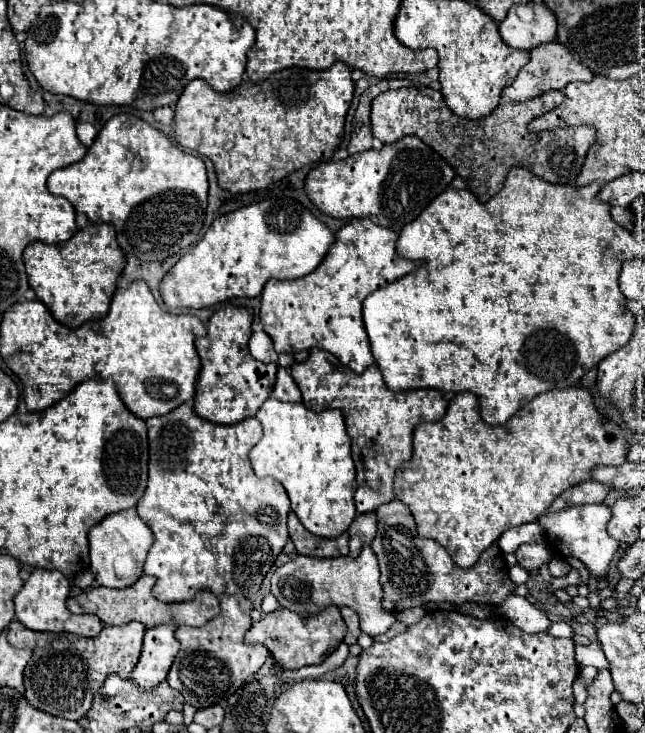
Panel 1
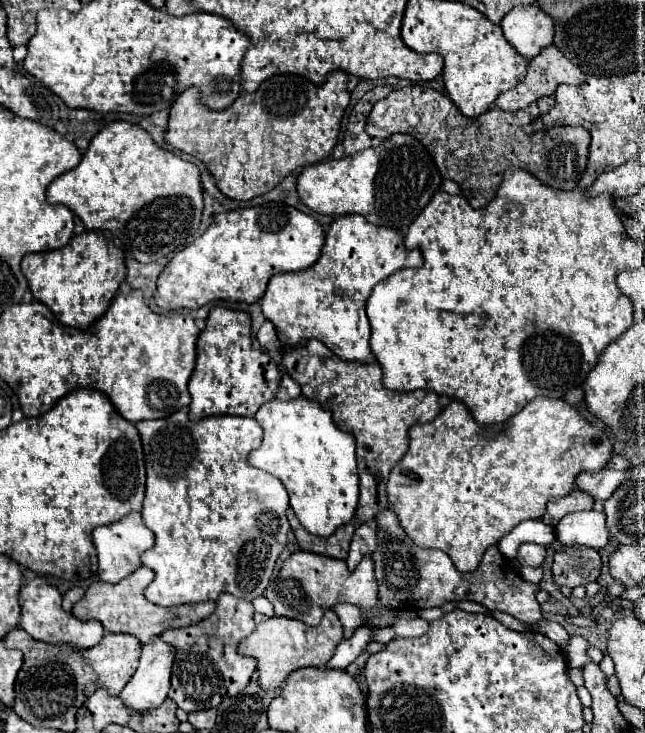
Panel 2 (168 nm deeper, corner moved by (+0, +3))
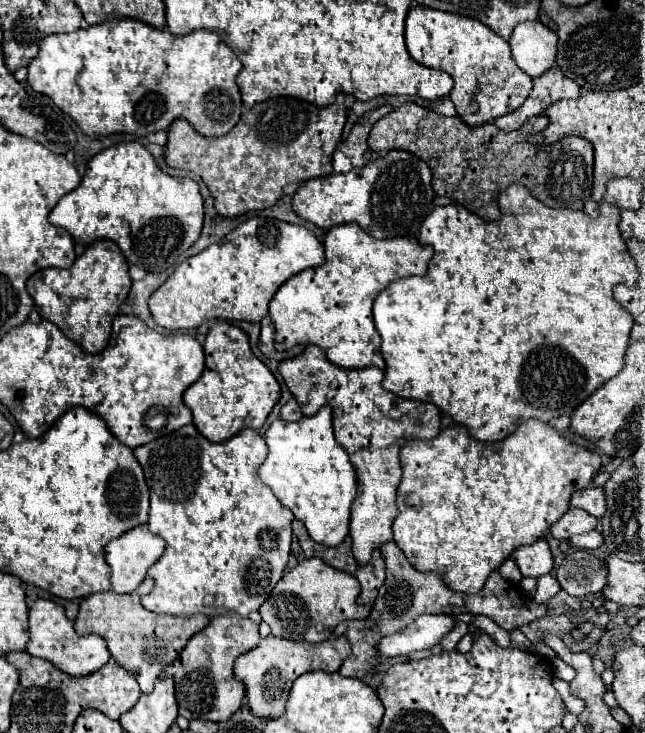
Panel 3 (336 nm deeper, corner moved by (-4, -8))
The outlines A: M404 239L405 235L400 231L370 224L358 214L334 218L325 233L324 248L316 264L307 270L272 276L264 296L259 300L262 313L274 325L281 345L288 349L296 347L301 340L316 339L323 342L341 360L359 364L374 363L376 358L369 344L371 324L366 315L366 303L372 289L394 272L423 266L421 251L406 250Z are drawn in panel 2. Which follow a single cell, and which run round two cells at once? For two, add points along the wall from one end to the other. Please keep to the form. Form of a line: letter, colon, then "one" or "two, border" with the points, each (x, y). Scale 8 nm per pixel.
A: one

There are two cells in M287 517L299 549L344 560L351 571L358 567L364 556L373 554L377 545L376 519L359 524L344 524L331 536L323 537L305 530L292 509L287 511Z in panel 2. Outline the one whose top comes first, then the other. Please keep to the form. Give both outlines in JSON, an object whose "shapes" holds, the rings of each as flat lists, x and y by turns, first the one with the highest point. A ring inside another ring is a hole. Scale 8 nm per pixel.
{"shapes":[[[292,509,287,511,287,517,299,549,330,558,346,560,352,536,355,532,356,522,344,524,344,526,335,530,331,536,323,537,316,536,305,530]],[[376,519,370,522,356,524,354,535,349,547,348,557,346,557,346,565,354,571,358,567,358,563,366,555,374,553,377,545,377,522]]]}

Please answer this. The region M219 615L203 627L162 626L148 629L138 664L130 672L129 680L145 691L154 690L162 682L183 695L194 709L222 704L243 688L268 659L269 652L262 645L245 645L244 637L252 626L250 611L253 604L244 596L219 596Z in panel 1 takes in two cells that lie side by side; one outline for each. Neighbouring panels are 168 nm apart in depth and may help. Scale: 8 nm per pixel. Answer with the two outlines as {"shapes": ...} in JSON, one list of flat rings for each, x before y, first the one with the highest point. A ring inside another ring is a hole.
{"shapes":[[[222,594,219,604,219,615,203,627,177,626,175,632,181,647,170,666,167,682,183,695,188,705,197,710,224,703,254,677,269,656,266,647,262,645,245,645,245,634,253,623,250,616,253,604,249,598]],[[163,624,145,632,140,659,129,675,135,686,149,691,167,682,170,666,181,647,175,637,176,629,177,626]]]}

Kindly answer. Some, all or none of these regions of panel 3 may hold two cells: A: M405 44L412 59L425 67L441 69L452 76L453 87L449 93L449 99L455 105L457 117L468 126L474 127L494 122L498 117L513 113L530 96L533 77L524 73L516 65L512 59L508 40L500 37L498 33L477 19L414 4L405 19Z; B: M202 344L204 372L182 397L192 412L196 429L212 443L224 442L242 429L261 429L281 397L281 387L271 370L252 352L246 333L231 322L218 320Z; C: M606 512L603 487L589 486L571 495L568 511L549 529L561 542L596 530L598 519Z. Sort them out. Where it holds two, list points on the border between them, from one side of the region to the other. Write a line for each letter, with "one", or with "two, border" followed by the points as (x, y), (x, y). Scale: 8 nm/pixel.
A: one
B: one
C: two, border (569, 508), (581, 508), (597, 519)

